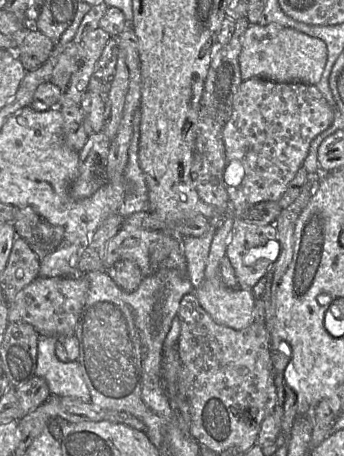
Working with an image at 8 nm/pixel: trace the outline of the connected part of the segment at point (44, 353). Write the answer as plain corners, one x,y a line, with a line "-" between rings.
40,336
38,339
35,375
43,378
51,395
74,397
91,402
89,388
77,361
60,361
55,354
56,337

